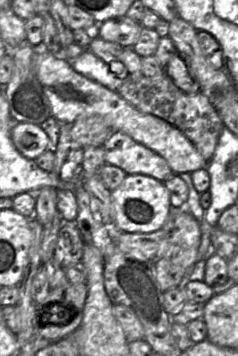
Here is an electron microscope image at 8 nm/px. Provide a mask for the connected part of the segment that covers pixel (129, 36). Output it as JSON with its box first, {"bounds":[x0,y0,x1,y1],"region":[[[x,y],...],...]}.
{"bounds":[97,16,142,47],"region":[[[122,16],[109,19],[97,25],[97,36],[124,47],[133,47],[140,35],[142,25],[130,17]]]}

